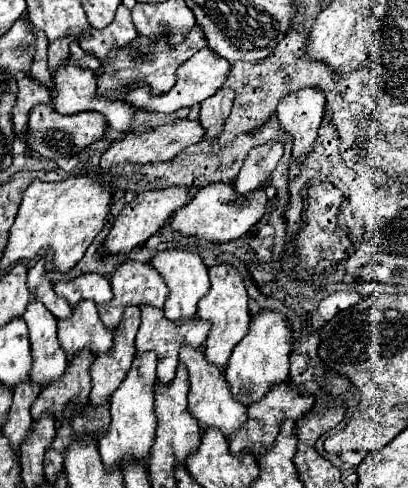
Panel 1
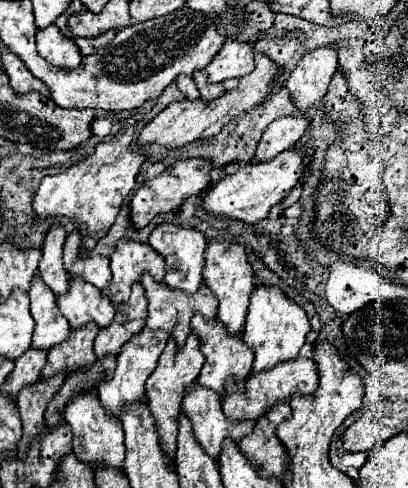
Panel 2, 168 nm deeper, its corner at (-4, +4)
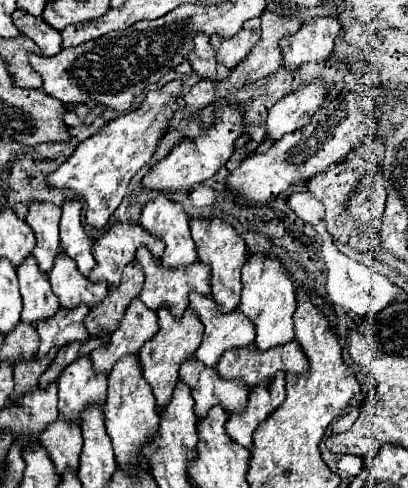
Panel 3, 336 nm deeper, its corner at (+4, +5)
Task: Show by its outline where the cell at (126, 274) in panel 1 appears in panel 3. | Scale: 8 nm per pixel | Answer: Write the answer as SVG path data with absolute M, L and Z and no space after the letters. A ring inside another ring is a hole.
M114 223L102 237L92 245L92 255L96 259L94 269L90 271L90 281L108 281L110 285L120 283L122 269L134 261L134 253L140 245L146 245L152 255L158 259L164 253L162 239L152 237L138 223Z

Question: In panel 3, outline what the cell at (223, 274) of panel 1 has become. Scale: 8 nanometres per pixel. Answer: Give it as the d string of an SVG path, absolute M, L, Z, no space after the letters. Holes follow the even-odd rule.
M190 217L190 229L192 229L192 239L196 243L198 259L212 267L212 297L222 307L222 311L236 309L240 301L240 291L242 291L240 267L248 257L244 239L234 231L232 225L212 217Z

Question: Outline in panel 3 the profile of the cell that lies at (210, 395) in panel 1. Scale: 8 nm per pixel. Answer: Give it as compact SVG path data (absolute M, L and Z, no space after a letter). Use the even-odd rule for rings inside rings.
M192 291L192 295L190 295L190 307L198 313L200 321L206 327L202 343L200 343L200 347L196 349L194 355L196 355L198 361L206 363L208 367L214 367L218 363L224 349L236 349L236 347L246 347L246 345L254 343L254 323L248 317L244 317L244 313L240 313L238 309L224 313L224 311L220 311L218 303L212 301L210 295L198 295L196 291Z

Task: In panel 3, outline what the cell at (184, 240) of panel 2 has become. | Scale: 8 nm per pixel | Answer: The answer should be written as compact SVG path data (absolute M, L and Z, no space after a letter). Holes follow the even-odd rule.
M158 195L144 205L140 223L144 223L144 229L148 229L152 235L160 237L166 243L162 255L164 267L190 265L198 259L194 241L190 237L188 215L184 213L180 203Z

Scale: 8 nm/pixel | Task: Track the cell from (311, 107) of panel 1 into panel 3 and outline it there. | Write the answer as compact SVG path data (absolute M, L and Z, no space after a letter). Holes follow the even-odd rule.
M336 15L316 17L304 23L294 35L286 35L280 41L284 67L296 69L302 63L328 59L332 55L338 31L340 31L340 21Z

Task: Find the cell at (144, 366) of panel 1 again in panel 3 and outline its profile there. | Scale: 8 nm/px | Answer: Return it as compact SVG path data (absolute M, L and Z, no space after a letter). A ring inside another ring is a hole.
M138 297L132 299L128 309L124 311L120 327L110 335L110 343L92 351L90 359L94 363L94 369L108 373L114 367L116 359L120 359L126 353L138 353L140 347L148 339L152 339L152 335L156 335L156 331L158 331L156 311L140 303Z

